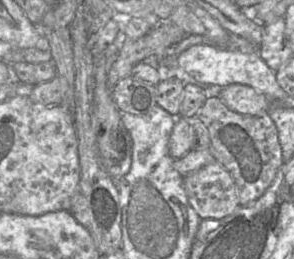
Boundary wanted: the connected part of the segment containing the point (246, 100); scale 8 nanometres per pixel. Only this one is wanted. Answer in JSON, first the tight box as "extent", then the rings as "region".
{"extent":[221,84,272,116],"region":[[[232,84],[223,87],[221,101],[232,111],[242,115],[256,116],[269,113],[272,102],[250,86]]]}

